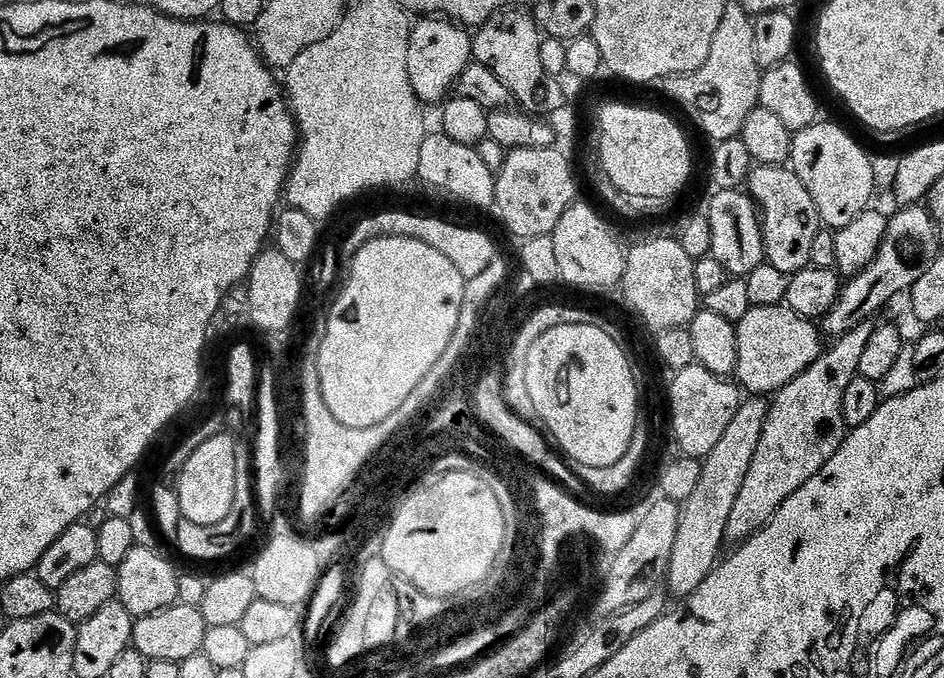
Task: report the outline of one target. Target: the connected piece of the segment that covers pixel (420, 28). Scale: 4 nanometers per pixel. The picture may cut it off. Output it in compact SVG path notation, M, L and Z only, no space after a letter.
M420 18L411 29L407 59L410 86L414 86L414 94L425 105L435 100L443 101L453 91L462 70L473 63L472 36L461 25L447 18Z

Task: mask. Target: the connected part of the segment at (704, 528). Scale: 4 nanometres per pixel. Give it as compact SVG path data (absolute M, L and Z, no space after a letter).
M749 395L741 399L730 426L723 431L714 450L702 460L702 478L698 478L694 494L682 502L678 538L671 551L666 577L667 589L669 587L677 599L684 599L700 587L721 559L720 550L726 544L730 514L734 511L734 502L738 502L742 482L746 482L746 470L750 470L750 462L754 462L754 450L758 450L758 442L762 439L768 406L769 401L763 396Z

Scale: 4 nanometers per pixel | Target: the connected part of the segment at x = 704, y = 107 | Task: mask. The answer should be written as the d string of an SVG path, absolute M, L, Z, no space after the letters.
M730 2L726 10L722 10L722 22L718 22L718 31L714 33L710 58L706 58L706 62L702 62L698 70L681 76L668 76L659 81L658 88L661 88L674 103L681 104L688 111L689 118L712 139L712 142L737 139L742 126L746 126L746 118L750 118L750 114L759 105L762 69L758 66L758 58L754 58L755 25L753 13L747 12L738 2Z

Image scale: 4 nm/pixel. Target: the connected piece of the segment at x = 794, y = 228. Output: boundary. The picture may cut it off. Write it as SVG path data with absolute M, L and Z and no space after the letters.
M762 164L753 167L748 176L747 191L758 205L762 217L760 229L764 232L764 259L770 266L791 278L811 265L810 249L814 234L822 231L818 206L810 198L810 190L802 186L802 178L791 167L779 164Z

